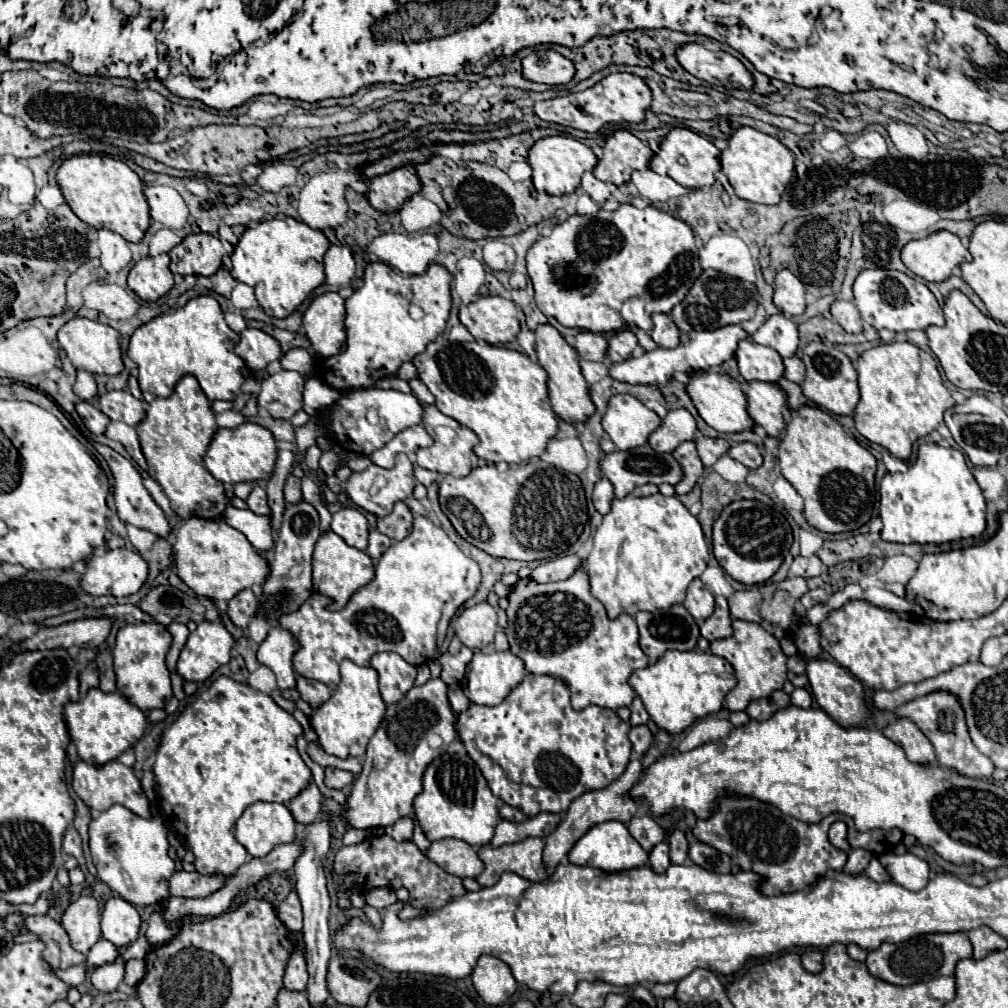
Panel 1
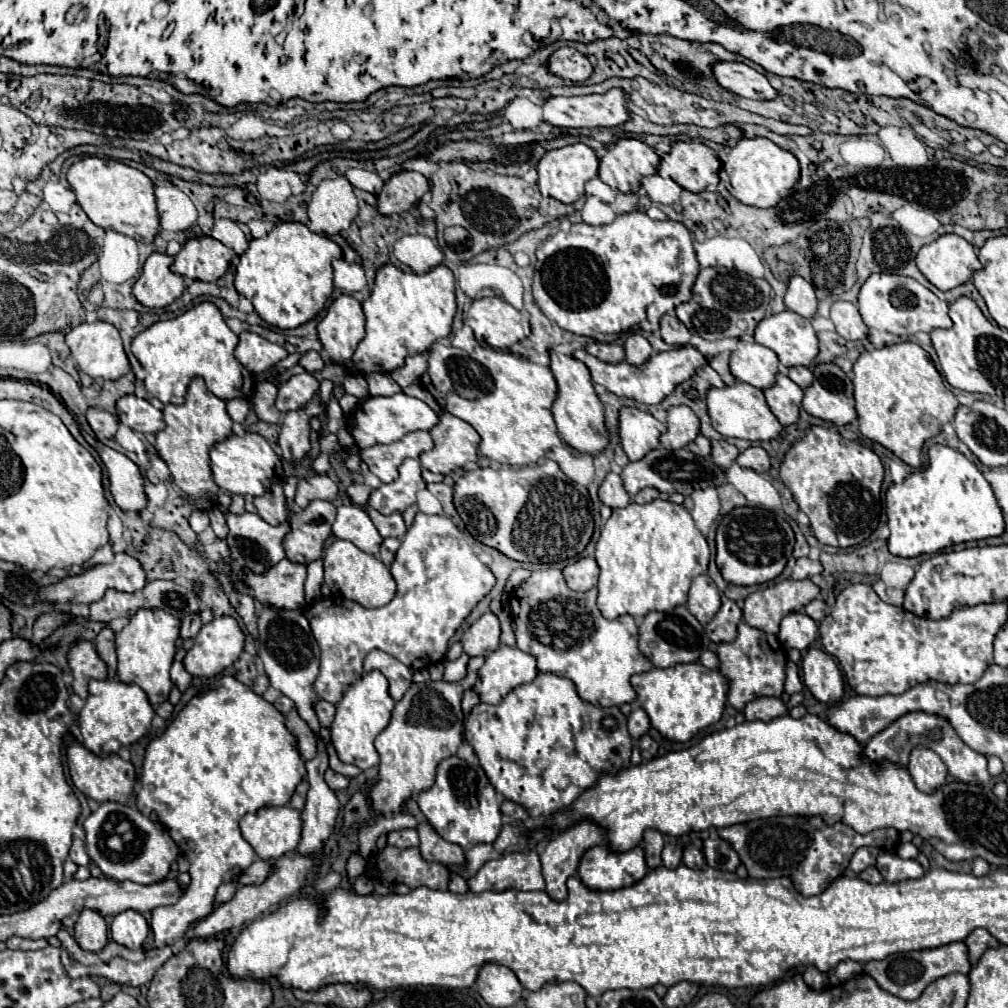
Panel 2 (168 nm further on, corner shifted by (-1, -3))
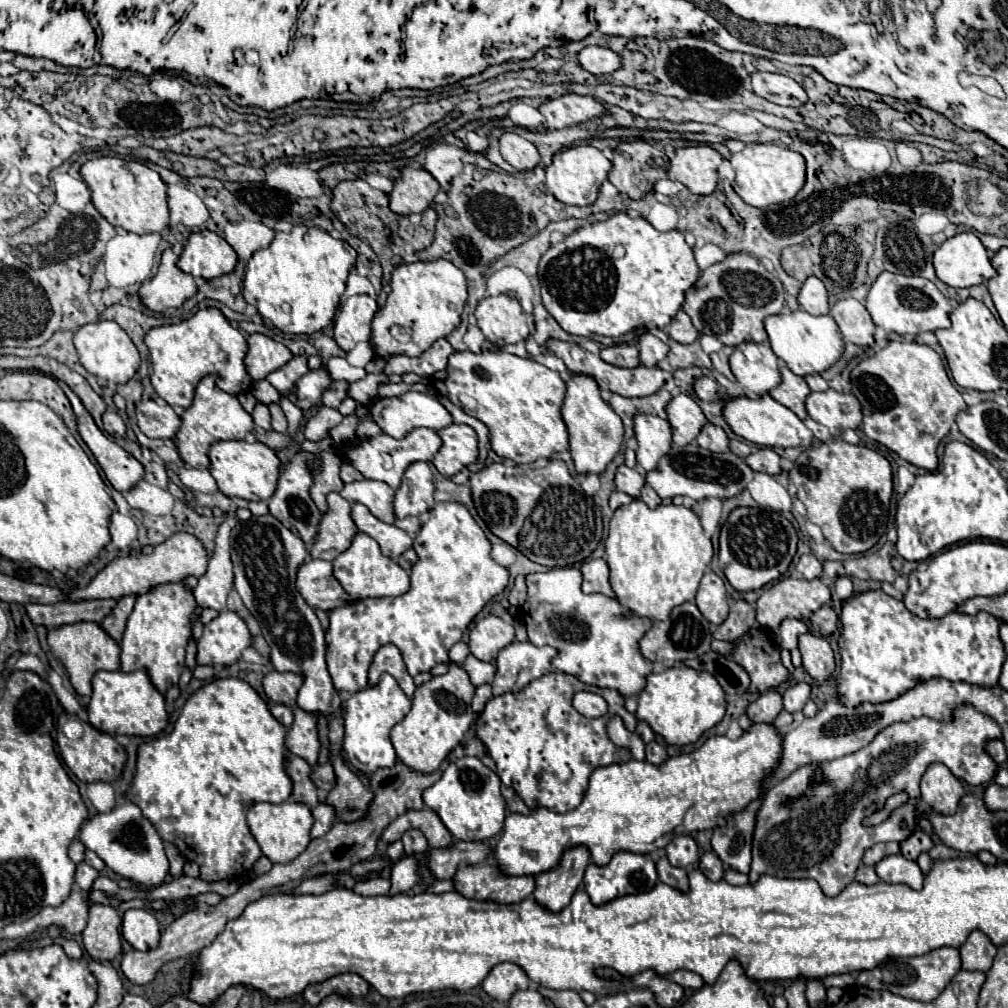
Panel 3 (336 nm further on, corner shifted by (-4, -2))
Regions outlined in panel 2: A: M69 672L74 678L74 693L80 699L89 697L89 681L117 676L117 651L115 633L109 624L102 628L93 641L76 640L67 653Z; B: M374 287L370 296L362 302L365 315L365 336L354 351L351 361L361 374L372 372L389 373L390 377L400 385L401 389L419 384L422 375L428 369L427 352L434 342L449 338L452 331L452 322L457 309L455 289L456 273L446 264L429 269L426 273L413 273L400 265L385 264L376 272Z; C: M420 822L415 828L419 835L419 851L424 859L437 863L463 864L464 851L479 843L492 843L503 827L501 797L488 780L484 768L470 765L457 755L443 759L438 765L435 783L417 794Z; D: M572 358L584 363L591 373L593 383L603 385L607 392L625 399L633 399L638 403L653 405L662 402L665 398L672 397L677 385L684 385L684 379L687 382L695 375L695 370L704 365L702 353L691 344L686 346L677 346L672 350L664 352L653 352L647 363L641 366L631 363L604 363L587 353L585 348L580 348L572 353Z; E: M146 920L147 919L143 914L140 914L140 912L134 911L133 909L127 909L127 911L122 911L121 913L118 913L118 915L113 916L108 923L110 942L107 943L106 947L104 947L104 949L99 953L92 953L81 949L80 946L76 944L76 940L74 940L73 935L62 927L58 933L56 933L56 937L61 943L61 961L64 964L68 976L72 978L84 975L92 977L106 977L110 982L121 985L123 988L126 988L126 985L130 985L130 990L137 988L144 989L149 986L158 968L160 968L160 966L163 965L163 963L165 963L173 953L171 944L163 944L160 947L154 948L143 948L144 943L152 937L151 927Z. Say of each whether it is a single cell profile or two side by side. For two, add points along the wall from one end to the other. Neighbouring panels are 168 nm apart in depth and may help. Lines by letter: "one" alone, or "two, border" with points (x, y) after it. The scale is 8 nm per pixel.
A: two, border (93, 641), (97, 655), (107, 668), (108, 677)
B: two, border (426, 352), (418, 351), (411, 353), (401, 366), (396, 367), (389, 374)
C: two, border (422, 819), (446, 840), (458, 844), (464, 850)
D: one
E: two, border (110, 940), (112, 939), (128, 948), (142, 948)

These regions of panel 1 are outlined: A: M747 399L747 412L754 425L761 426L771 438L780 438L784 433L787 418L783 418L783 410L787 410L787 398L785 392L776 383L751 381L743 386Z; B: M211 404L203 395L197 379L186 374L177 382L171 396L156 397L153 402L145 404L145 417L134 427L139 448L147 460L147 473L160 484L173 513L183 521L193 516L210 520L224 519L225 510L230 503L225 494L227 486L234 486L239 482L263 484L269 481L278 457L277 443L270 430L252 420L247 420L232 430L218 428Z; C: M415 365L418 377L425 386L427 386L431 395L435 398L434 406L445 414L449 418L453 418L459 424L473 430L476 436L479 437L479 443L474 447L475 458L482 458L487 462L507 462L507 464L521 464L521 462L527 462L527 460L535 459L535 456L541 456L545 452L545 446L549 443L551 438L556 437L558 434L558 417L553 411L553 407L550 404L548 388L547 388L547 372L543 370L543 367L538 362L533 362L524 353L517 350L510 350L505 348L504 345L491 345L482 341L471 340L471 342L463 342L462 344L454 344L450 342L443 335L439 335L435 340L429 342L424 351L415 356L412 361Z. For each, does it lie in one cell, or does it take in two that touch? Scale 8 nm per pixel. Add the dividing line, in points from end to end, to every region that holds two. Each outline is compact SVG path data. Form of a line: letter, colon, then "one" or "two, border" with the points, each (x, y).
A: one
B: two, border (218, 428), (208, 443), (203, 462), (207, 469), (226, 486)
C: one

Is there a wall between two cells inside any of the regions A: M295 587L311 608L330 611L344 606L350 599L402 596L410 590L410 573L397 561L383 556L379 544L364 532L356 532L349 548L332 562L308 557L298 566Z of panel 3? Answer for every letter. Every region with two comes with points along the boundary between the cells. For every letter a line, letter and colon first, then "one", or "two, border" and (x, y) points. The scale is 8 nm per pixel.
A: two, border (332, 563), (331, 569), (335, 579), (350, 598)

